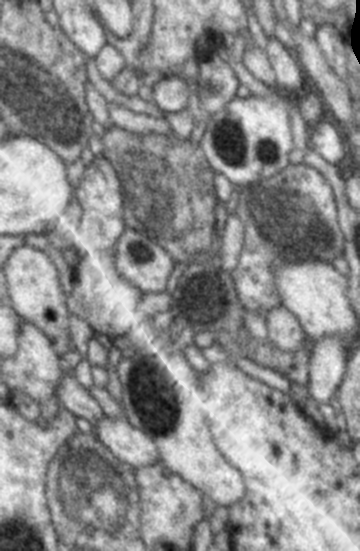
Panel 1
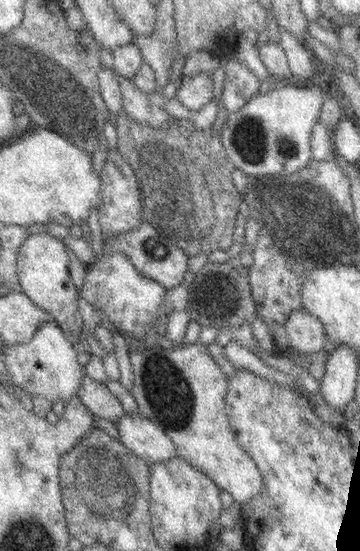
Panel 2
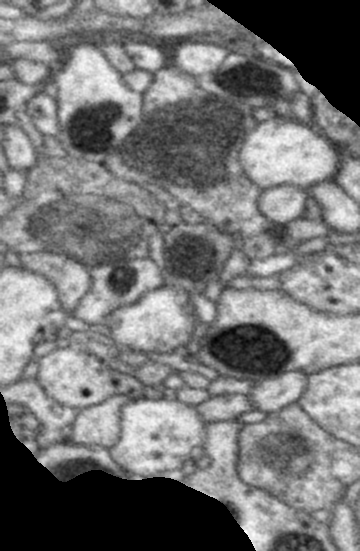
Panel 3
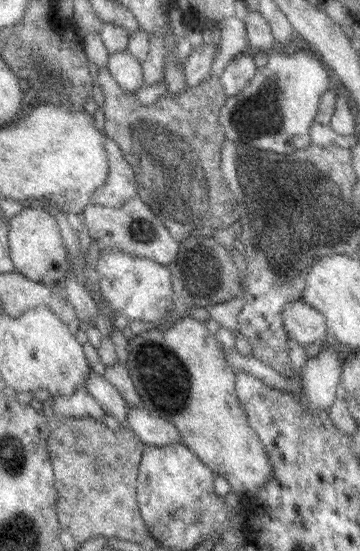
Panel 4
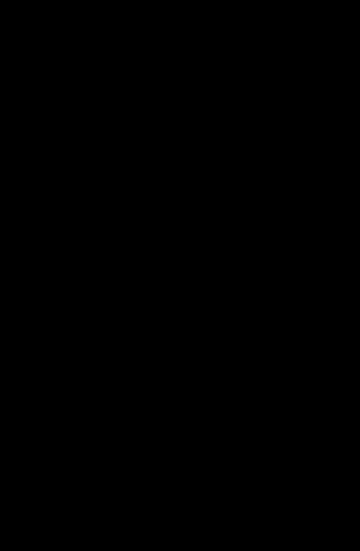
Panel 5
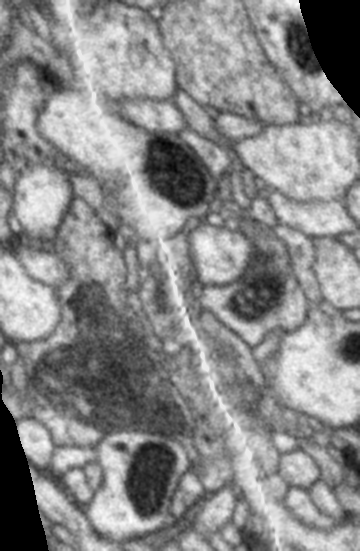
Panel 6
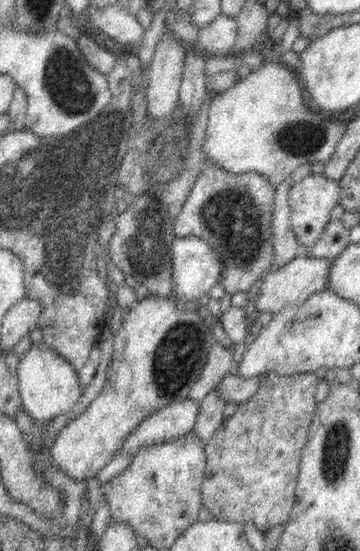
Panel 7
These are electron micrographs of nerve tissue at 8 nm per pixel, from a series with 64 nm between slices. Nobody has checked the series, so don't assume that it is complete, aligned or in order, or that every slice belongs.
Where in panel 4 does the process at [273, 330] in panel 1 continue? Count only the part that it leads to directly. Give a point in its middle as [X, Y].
[305, 326]

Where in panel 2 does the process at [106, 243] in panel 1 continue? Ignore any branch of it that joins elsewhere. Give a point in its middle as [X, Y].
[131, 302]

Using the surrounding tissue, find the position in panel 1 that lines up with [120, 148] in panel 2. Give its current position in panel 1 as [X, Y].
[102, 152]

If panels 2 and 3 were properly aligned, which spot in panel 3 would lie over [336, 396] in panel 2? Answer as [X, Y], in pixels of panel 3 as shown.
[346, 215]

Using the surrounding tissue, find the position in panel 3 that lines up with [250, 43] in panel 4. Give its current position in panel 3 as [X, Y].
[29, 85]

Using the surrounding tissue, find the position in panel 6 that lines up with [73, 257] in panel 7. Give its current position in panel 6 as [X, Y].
[102, 307]

